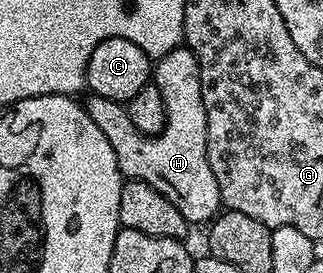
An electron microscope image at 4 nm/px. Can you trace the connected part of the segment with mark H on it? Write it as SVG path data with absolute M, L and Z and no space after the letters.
M181 47L159 58L154 65L154 83L158 91L162 91L162 103L166 107L166 127L155 137L148 137L139 133L132 121L121 119L116 125L116 133L114 132L114 155L118 159L118 167L127 180L141 181L154 187L158 195L166 195L166 199L170 199L170 203L174 203L174 207L182 211L189 223L211 222L221 212L222 202L218 179L214 179L214 171L210 171L210 159L206 155L206 107L202 103L202 79L198 59L191 49Z

